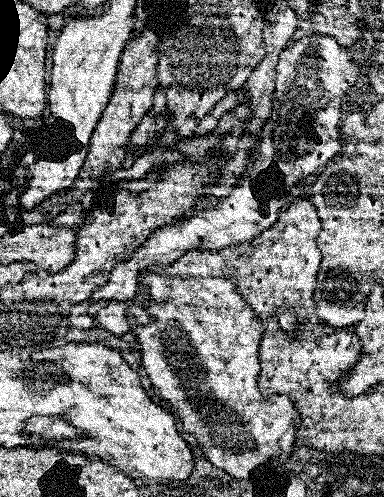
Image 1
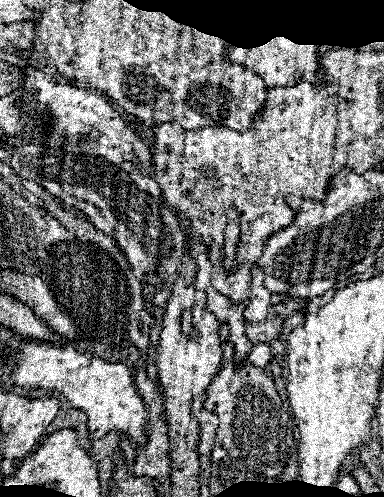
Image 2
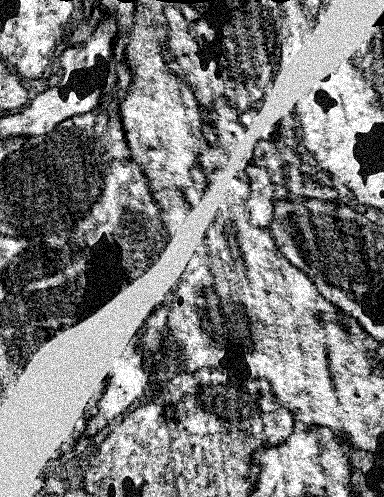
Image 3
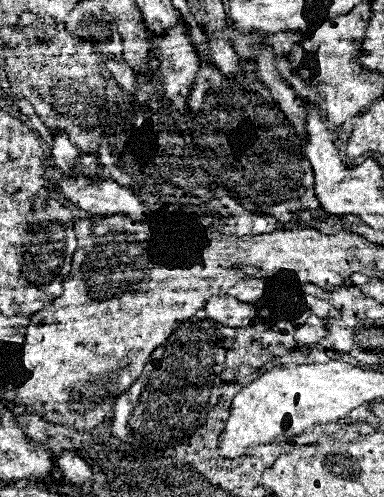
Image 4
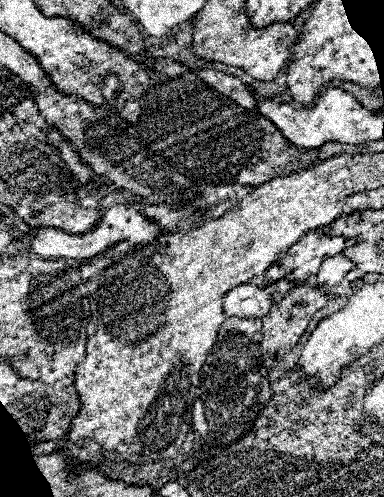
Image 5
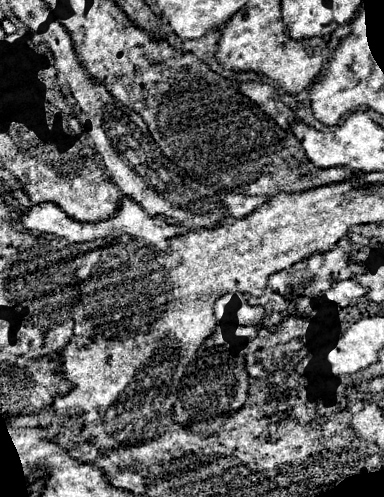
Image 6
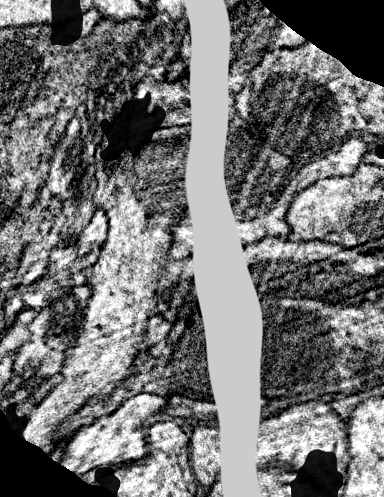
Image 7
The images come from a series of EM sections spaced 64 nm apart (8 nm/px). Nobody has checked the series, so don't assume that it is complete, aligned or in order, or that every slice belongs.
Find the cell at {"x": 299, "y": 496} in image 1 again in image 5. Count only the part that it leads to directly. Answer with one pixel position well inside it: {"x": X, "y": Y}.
{"x": 179, "y": 496}

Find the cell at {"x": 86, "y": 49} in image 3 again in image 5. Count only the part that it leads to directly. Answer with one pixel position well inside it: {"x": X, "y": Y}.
{"x": 339, "y": 117}

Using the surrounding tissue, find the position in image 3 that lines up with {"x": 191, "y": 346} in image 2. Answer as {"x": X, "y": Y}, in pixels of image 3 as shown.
{"x": 163, "y": 123}

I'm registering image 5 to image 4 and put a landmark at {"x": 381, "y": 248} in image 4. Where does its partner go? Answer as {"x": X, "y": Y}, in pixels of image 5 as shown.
{"x": 368, "y": 158}

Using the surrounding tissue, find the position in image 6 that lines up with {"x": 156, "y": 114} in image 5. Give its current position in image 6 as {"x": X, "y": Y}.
{"x": 171, "y": 115}

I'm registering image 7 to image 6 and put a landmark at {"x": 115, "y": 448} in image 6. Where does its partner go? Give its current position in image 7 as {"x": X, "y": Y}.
{"x": 107, "y": 47}

